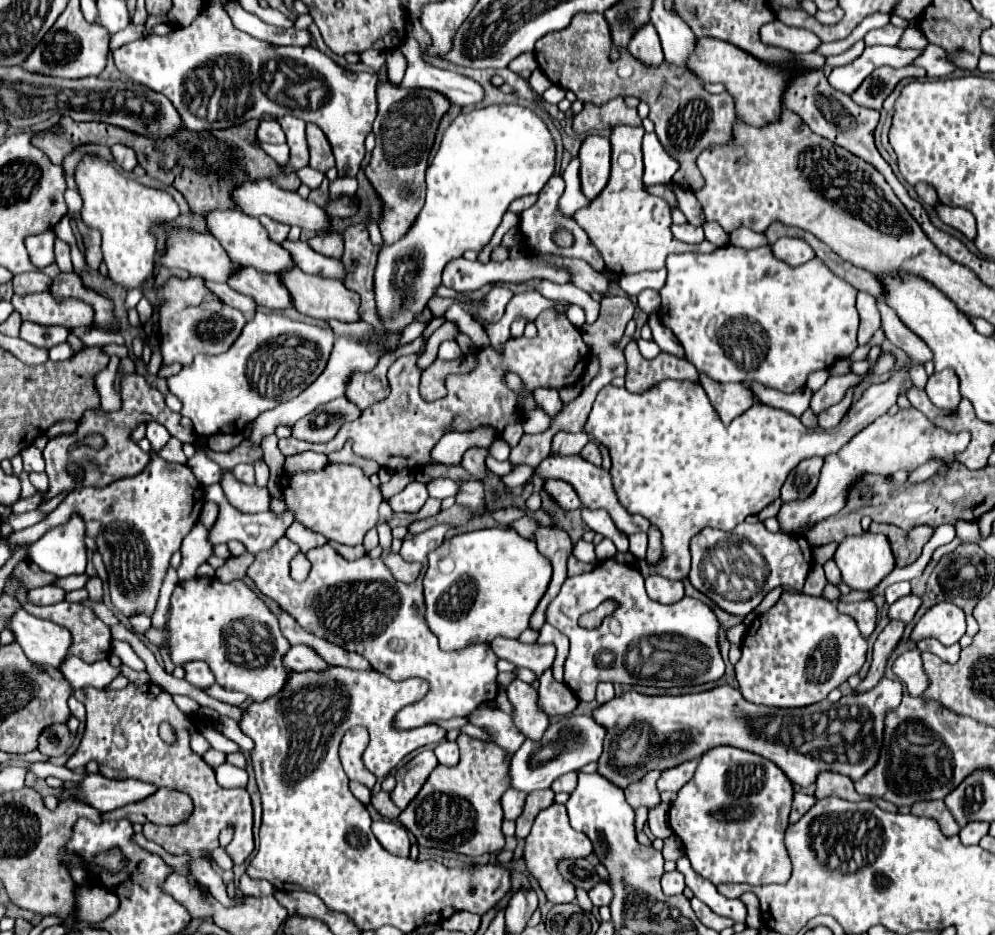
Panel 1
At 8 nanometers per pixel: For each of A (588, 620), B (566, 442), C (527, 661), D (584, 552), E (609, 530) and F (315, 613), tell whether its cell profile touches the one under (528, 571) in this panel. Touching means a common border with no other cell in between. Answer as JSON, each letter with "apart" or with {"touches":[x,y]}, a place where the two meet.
{"A":"apart","B":"apart","C":{"touches":[504,637]},"D":"apart","E":"apart","F":{"touches":[434,633]}}

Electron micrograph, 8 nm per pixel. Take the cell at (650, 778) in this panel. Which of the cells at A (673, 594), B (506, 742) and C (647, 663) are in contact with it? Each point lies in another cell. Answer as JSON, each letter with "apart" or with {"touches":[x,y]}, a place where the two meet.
{"A":"apart","B":"apart","C":"apart"}

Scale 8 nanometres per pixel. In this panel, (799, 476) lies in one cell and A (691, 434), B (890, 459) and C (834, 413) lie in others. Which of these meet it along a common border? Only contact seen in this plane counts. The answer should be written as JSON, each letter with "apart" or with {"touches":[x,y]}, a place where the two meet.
{"A":{"touches":[794,468]},"B":{"touches":[814,490]},"C":"apart"}

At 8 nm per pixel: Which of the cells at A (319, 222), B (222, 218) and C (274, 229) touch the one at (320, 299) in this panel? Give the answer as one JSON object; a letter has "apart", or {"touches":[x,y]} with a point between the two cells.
{"A":"apart","B":{"touches":[286,270]},"C":"apart"}

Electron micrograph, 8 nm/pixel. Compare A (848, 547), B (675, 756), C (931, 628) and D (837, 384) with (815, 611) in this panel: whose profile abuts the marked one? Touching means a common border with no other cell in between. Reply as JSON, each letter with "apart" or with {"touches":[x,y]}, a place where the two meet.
{"A":"apart","B":{"touches":[776,706]},"C":"apart","D":"apart"}

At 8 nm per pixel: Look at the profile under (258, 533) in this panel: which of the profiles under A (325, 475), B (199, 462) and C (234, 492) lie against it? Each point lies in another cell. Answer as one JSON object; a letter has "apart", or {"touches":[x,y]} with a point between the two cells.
{"A":{"touches":[291,513]},"B":{"touches":[211,483]},"C":{"touches":[235,507]}}

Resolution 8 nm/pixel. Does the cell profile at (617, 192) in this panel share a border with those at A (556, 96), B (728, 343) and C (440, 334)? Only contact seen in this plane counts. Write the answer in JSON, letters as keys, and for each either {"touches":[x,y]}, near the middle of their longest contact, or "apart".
{"A":"apart","B":{"touches":[688,252]},"C":"apart"}

